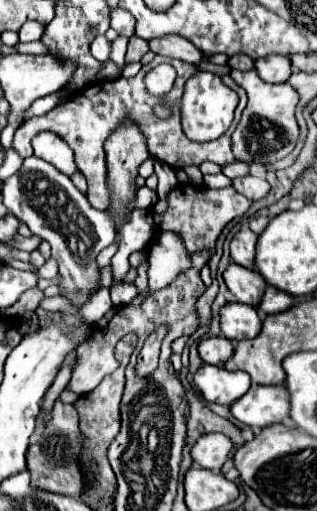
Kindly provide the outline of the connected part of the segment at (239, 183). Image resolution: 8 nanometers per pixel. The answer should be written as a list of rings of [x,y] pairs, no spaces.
[[[240,177],[240,179],[234,179],[234,185],[232,185],[238,193],[242,193],[244,197],[248,197],[250,201],[258,201],[262,197],[266,197],[266,193],[270,191],[270,183],[266,179],[258,179],[258,177]]]

